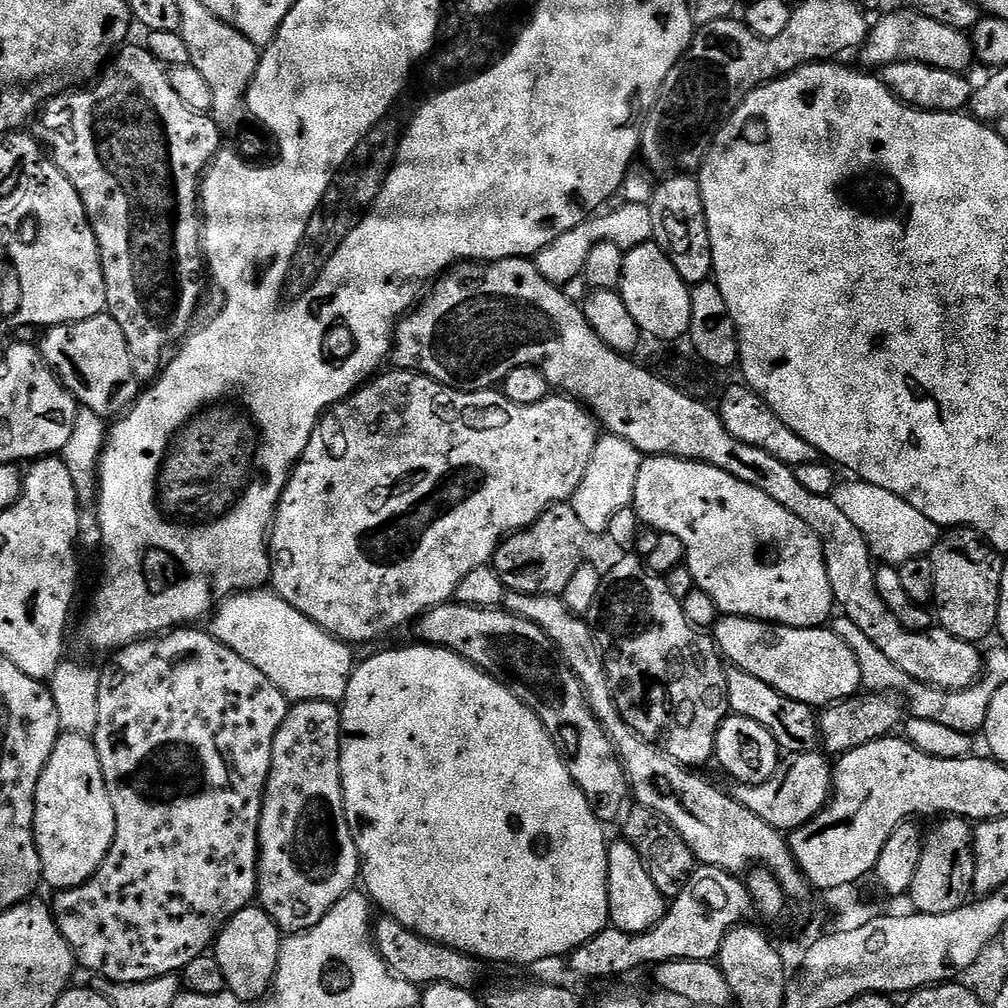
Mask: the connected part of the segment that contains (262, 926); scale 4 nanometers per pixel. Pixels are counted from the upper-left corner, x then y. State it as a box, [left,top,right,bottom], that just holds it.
[214,906,281,1002]

